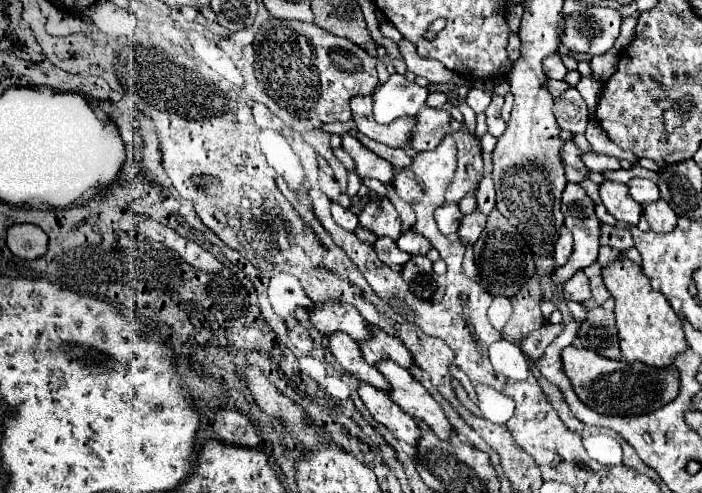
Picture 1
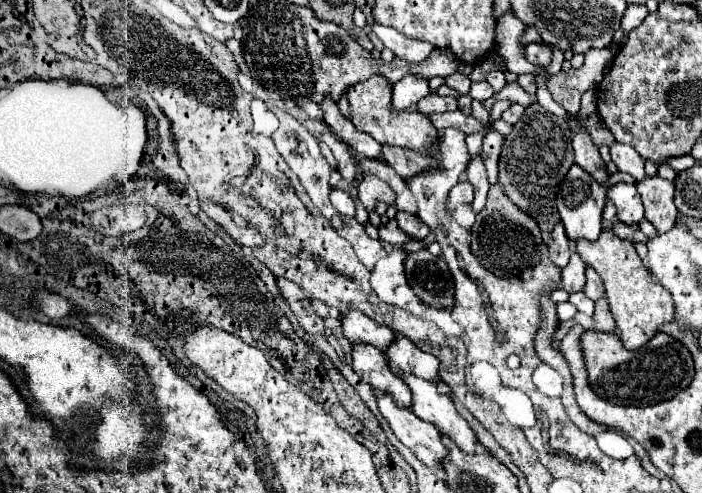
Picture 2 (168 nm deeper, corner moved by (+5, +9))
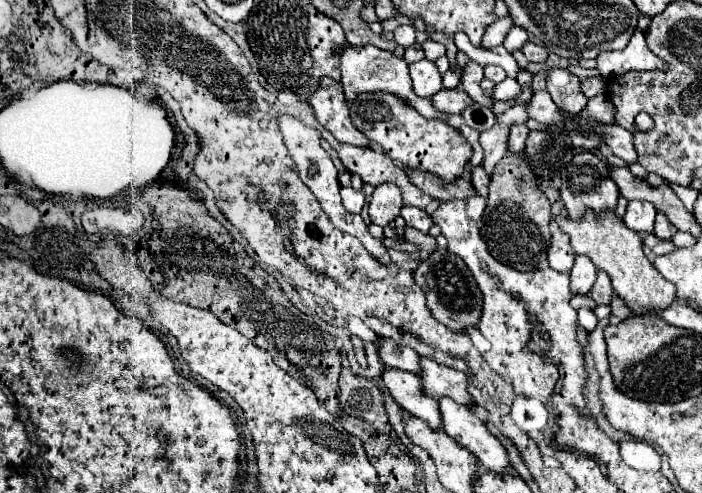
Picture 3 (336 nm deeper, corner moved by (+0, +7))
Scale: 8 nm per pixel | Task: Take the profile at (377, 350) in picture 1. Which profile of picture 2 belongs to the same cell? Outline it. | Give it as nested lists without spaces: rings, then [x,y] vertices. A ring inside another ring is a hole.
[[[396,334],[396,342],[386,350],[386,360],[394,374],[412,372],[430,382],[438,380],[438,360],[416,348],[404,334]]]

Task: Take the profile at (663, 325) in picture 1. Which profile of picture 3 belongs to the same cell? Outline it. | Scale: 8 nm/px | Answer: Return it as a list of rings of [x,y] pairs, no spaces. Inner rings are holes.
[[[587,212],[585,216],[581,216],[581,220],[571,220],[569,216],[555,216],[553,220],[565,234],[571,236],[571,244],[577,254],[589,256],[597,268],[605,270],[611,276],[615,294],[625,300],[633,314],[641,314],[641,308],[661,310],[675,300],[675,286],[665,280],[645,258],[641,238],[633,230],[629,230],[623,220],[615,216],[615,212],[601,212],[599,216]]]

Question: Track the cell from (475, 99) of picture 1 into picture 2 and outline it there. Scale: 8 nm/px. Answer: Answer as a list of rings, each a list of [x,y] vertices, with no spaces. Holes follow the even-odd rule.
[[[484,80],[484,82],[472,82],[468,94],[470,94],[472,98],[476,98],[476,100],[486,100],[486,98],[490,98],[494,92],[492,92],[490,84]]]

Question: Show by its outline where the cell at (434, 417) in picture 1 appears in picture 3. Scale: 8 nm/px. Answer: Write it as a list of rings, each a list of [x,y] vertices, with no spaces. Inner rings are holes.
[[[441,398],[439,408],[443,414],[443,430],[467,448],[477,460],[493,472],[507,472],[511,462],[505,446],[487,430],[487,426],[467,408],[453,400]]]

